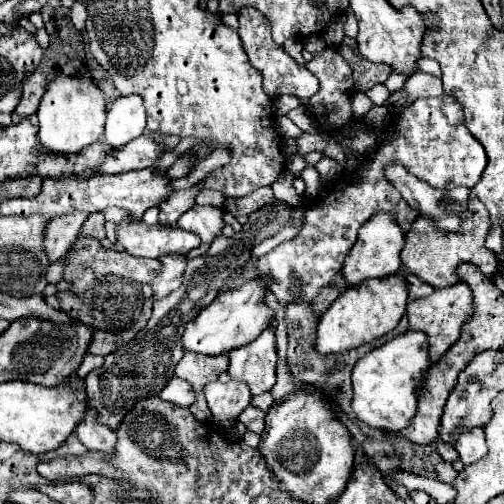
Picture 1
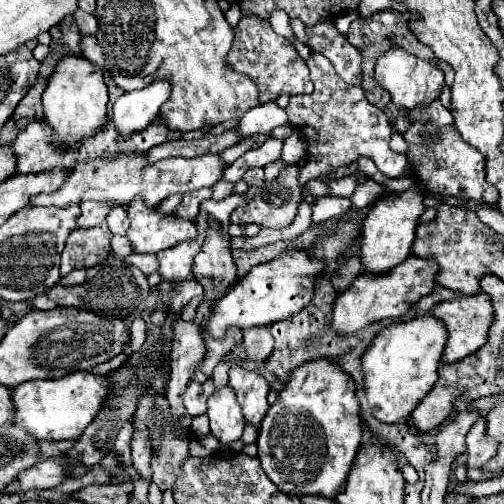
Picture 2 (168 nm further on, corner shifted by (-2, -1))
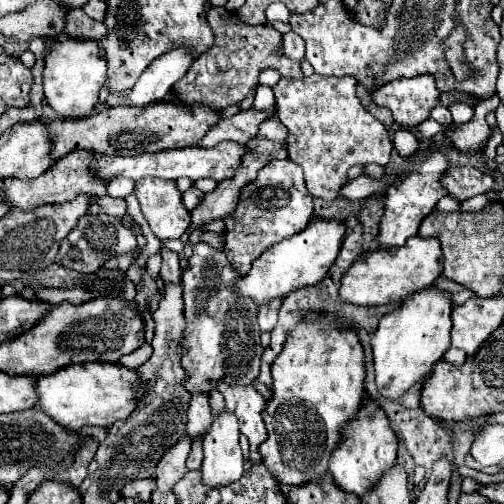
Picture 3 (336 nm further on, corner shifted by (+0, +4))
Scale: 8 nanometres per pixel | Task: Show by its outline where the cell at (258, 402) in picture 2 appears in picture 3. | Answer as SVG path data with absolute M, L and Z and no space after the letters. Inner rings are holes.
M220 382L218 390L222 392L226 406L230 406L230 410L236 412L236 416L240 420L240 432L246 434L250 440L250 460L260 462L258 444L262 444L262 440L266 440L266 428L264 428L264 420L262 420L266 400L260 396L260 392L254 388L254 384L242 386L242 384Z

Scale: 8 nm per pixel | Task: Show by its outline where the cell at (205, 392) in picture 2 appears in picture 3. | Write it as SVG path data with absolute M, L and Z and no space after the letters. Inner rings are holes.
M202 392L192 394L190 408L188 408L188 424L186 424L186 432L190 434L190 438L202 436L210 426L210 420L212 420L212 412L210 412L208 394Z

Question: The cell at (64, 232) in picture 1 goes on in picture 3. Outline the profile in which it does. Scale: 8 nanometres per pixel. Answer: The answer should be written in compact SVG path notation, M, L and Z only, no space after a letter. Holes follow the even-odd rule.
M106 194L90 202L90 214L110 214L120 218L122 214L126 214L126 202L122 198L112 198Z

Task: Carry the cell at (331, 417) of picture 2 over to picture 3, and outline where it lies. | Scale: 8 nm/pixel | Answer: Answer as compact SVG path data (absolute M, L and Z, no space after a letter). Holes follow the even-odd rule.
M322 320L322 324L302 324L302 328L294 328L294 336L290 336L290 340L286 340L284 350L280 352L278 360L274 360L272 364L272 400L268 402L268 408L264 412L264 422L266 422L266 430L268 430L268 438L266 442L260 444L260 456L262 462L266 464L266 468L270 470L270 474L280 482L280 484L288 484L288 486L298 486L298 484L306 484L312 482L324 474L328 474L328 458L334 452L334 448L338 448L338 444L342 442L342 430L344 426L348 426L356 414L362 408L362 398L364 398L364 352L362 346L358 344L358 336L354 336L354 332L350 332L350 328L338 328L338 324L334 324L334 320Z

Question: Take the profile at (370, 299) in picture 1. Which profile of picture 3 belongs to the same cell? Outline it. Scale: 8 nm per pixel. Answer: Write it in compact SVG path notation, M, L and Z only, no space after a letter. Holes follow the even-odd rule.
M410 238L402 248L388 248L360 256L348 272L342 276L342 286L338 292L340 302L358 306L384 306L394 302L404 302L412 294L426 290L442 272L442 250L434 238Z

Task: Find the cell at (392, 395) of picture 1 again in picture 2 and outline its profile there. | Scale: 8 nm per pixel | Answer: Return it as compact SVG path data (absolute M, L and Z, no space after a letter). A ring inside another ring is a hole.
M432 313L418 315L410 321L384 327L362 357L364 385L372 415L384 423L408 417L416 405L430 393L438 379L438 365L448 343L446 325Z

